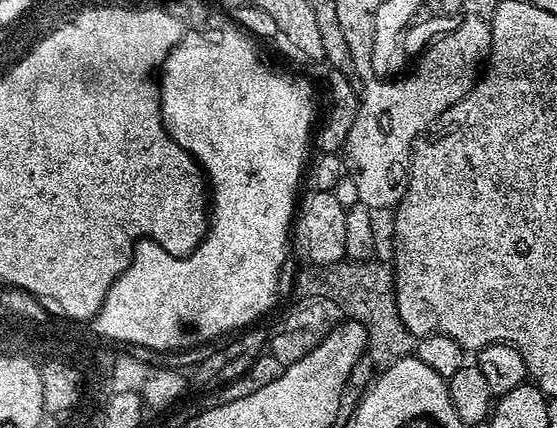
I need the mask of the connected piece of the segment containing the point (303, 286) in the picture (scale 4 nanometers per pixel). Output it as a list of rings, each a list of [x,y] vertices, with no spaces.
[[[374,258],[366,261],[345,260],[339,264],[327,267],[302,267],[302,271],[295,278],[295,293],[297,298],[321,296],[333,300],[342,315],[354,323],[365,328],[366,357],[372,361],[374,367],[386,368],[396,360],[412,355],[417,348],[418,337],[407,330],[407,326],[399,318],[396,299],[396,271],[392,263],[381,263]]]

